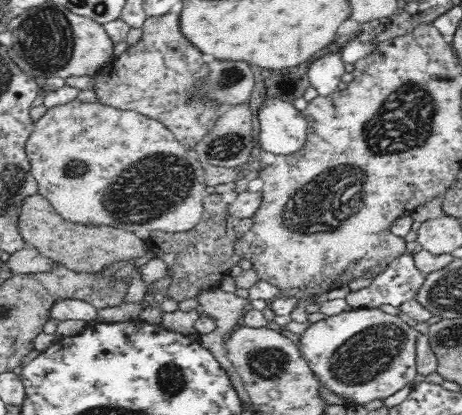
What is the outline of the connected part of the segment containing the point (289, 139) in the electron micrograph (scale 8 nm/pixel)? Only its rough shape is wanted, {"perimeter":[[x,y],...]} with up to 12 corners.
{"perimeter":[[292,102],[258,108],[258,145],[273,154],[303,148],[308,122]]}

